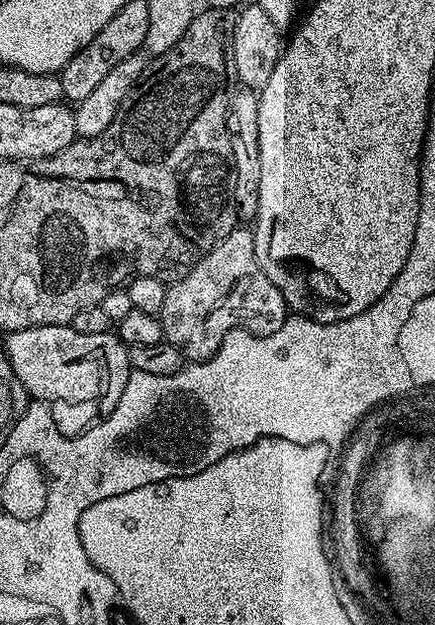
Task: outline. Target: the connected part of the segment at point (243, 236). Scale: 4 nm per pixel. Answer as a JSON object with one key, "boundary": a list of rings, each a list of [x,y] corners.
{"boundary":[[[249,227],[232,229],[226,237],[215,246],[206,257],[199,259],[187,275],[172,282],[167,288],[167,299],[163,303],[163,311],[159,315],[161,326],[165,332],[165,340],[172,345],[190,362],[206,361],[223,343],[223,335],[232,329],[245,329],[256,333],[258,337],[271,335],[283,327],[287,316],[287,306],[279,287],[267,279],[263,267],[255,259],[255,239],[253,230]]]}

